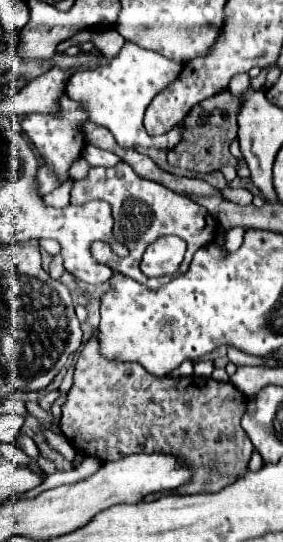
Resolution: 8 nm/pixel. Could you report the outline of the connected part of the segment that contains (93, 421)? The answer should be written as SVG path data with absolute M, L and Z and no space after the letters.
M97 333L83 345L75 369L75 383L67 393L67 401L61 405L61 431L75 447L85 455L99 457L103 463L121 459L127 453L139 451L179 451L191 463L193 481L179 487L177 493L217 493L223 487L235 483L237 477L247 473L247 463L253 453L253 443L241 429L241 417L247 407L247 397L239 393L231 383L215 379L191 377L155 377L147 373L139 363L115 363L99 355Z

